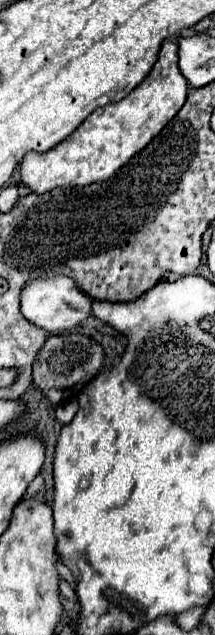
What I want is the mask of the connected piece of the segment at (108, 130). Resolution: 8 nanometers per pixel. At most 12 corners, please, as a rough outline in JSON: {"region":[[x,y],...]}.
{"region":[[166,40],[152,72],[64,142],[28,152],[34,194],[112,178],[178,114],[188,82]]}

